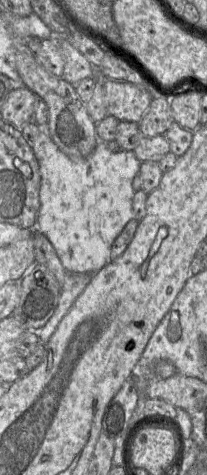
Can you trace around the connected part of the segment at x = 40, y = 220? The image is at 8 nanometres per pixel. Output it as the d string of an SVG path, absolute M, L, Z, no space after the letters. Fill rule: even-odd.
M42 128L31 144L39 163L40 208L34 232L44 234L54 246L62 265L68 273L96 273L111 260L111 247L126 224L134 219L132 186L133 178L139 173L141 161L134 151L112 152L106 142L99 141L94 151L82 160L73 160L54 143L48 132Z

